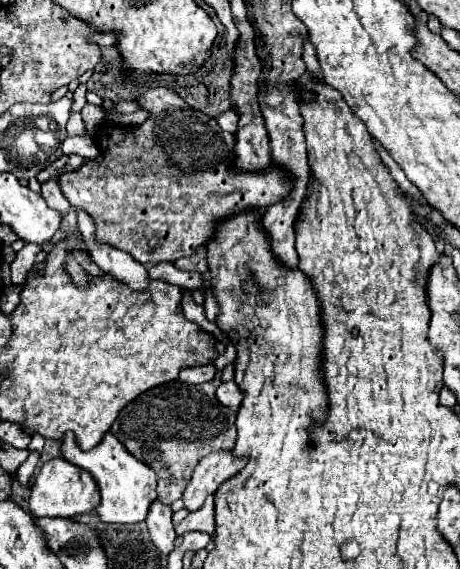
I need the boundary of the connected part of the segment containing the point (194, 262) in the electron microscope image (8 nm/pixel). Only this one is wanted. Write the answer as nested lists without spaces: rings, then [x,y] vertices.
[[[199,247],[195,255],[191,257],[183,257],[179,261],[175,261],[175,267],[181,267],[181,271],[197,271],[197,273],[205,273],[207,271],[207,247]]]

